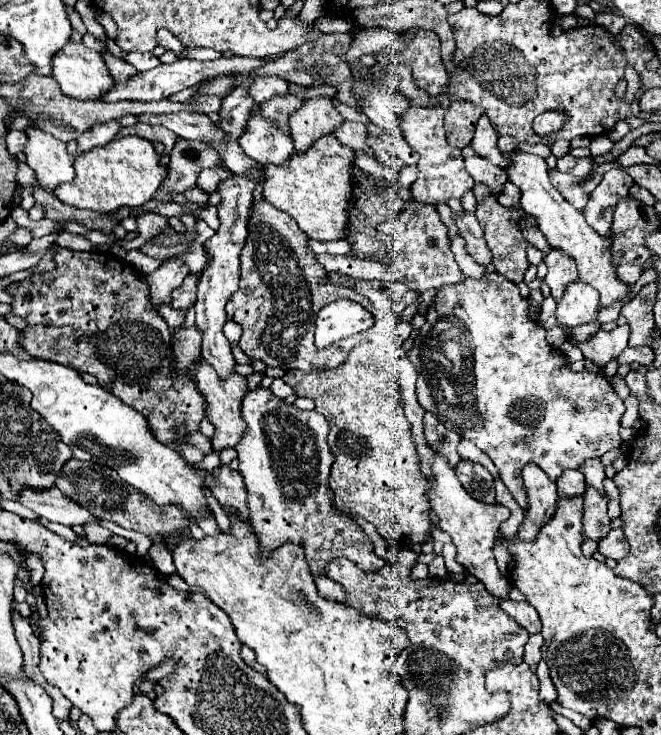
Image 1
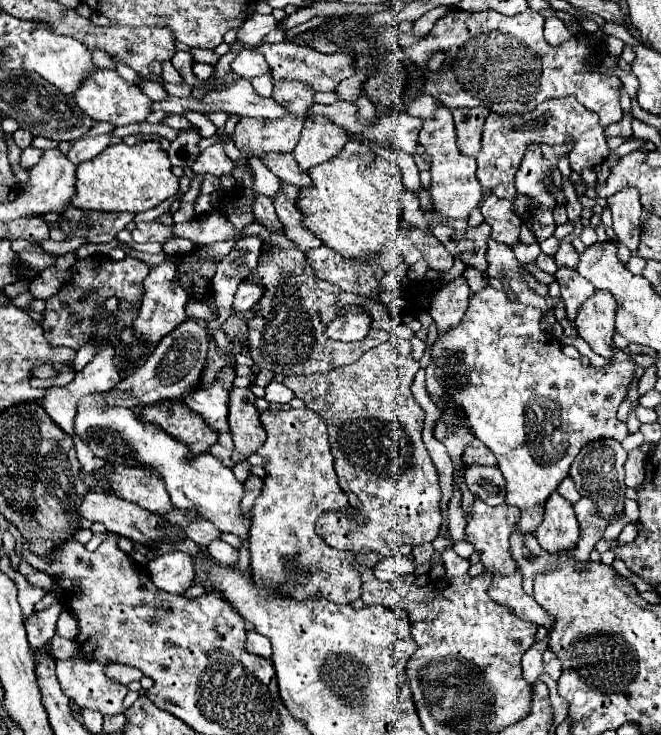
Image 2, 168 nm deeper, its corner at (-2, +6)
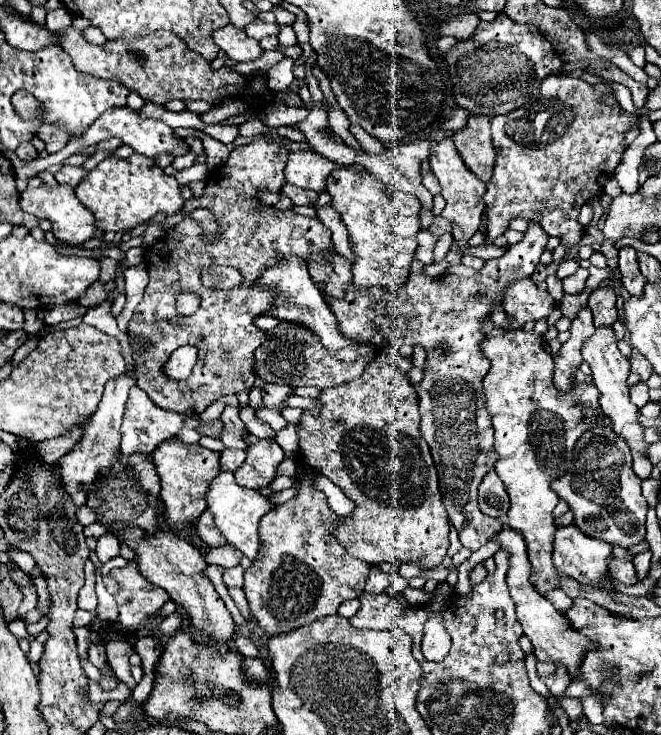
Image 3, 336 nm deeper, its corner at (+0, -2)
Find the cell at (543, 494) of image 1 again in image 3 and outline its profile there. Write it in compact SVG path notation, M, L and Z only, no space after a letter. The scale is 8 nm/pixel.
M573 524L567 528L557 528L555 532L555 550L553 550L553 564L557 566L559 574L575 578L581 584L587 586L599 586L601 590L607 592L615 592L615 586L607 580L611 576L609 572L609 558L611 558L611 550L613 546L609 546L603 540L595 540L589 538L585 534L581 534L581 530L577 530Z

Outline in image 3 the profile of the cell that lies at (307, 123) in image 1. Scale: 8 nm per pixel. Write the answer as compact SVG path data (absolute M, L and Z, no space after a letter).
M291 152L285 166L285 178L297 188L321 192L335 166L335 162L317 152Z

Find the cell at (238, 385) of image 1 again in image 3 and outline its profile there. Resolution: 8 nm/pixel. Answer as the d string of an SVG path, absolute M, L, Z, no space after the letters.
M253 434L245 436L245 440L249 442L247 460L235 472L235 478L237 478L237 484L243 488L261 490L275 480L277 466L285 456L281 446L275 444L275 440L261 440Z

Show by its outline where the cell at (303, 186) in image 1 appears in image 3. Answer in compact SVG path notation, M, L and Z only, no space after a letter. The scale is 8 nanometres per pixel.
M347 168L333 170L325 190L333 196L331 204L341 214L357 256L353 264L353 284L357 288L405 286L411 274L411 262L415 260L415 250L419 246L415 234L421 230L421 202L411 194L401 194L399 190L387 186L369 172L355 174Z

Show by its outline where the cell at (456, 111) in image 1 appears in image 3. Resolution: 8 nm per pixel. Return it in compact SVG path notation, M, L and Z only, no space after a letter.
M471 116L463 130L457 130L453 142L465 166L481 180L489 182L495 166L495 146L491 140L491 126L487 116Z

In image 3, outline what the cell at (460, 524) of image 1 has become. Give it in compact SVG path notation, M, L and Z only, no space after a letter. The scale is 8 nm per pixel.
M505 526L493 540L497 540L501 544L501 548L511 552L507 584L509 584L513 600L517 602L517 618L519 618L519 622L523 626L523 634L533 644L535 658L539 662L559 662L559 664L563 664L567 668L567 672L573 678L577 678L579 676L579 666L581 666L585 654L589 650L593 650L593 644L589 642L589 638L585 638L583 634L579 634L573 628L569 628L567 618L561 616L557 612L557 608L547 598L543 598L539 592L535 592L535 588L531 586L531 582L529 582L531 566L529 566L529 560L527 560L527 550L525 550L523 536L517 530L511 530L511 528Z

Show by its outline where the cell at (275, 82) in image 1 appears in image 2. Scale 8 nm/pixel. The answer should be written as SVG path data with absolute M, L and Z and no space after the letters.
M245 48L239 52L239 56L231 62L231 70L243 78L259 78L269 74L269 66L261 54L255 52L255 48Z

